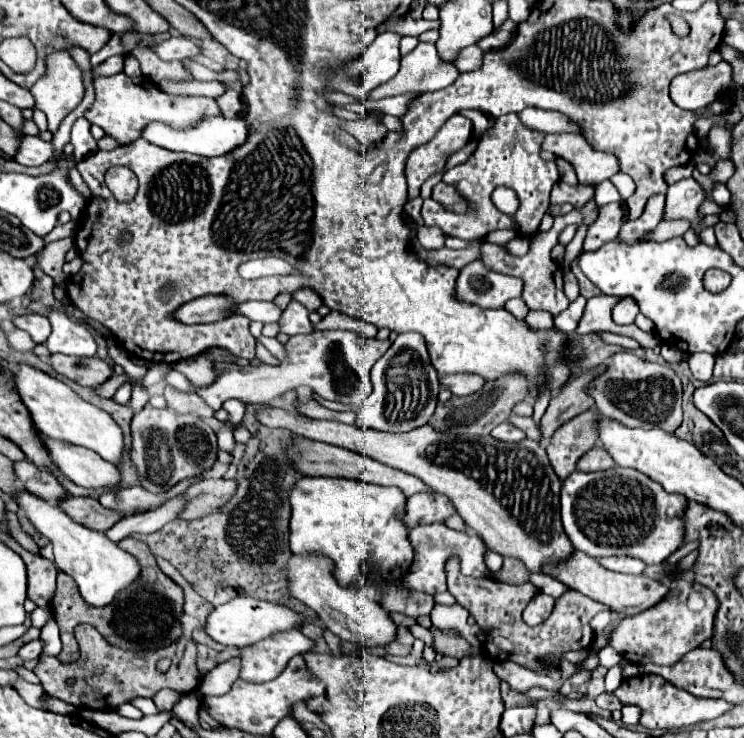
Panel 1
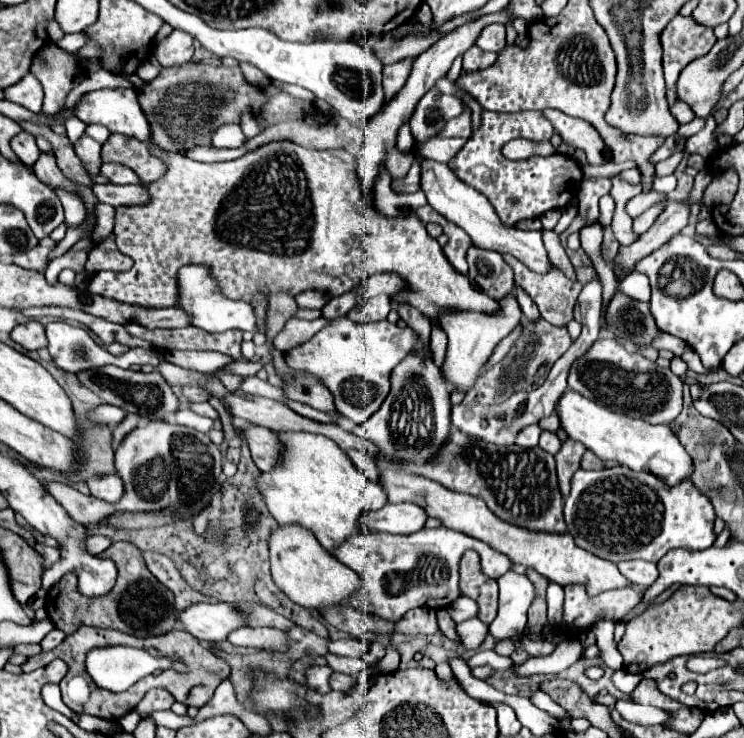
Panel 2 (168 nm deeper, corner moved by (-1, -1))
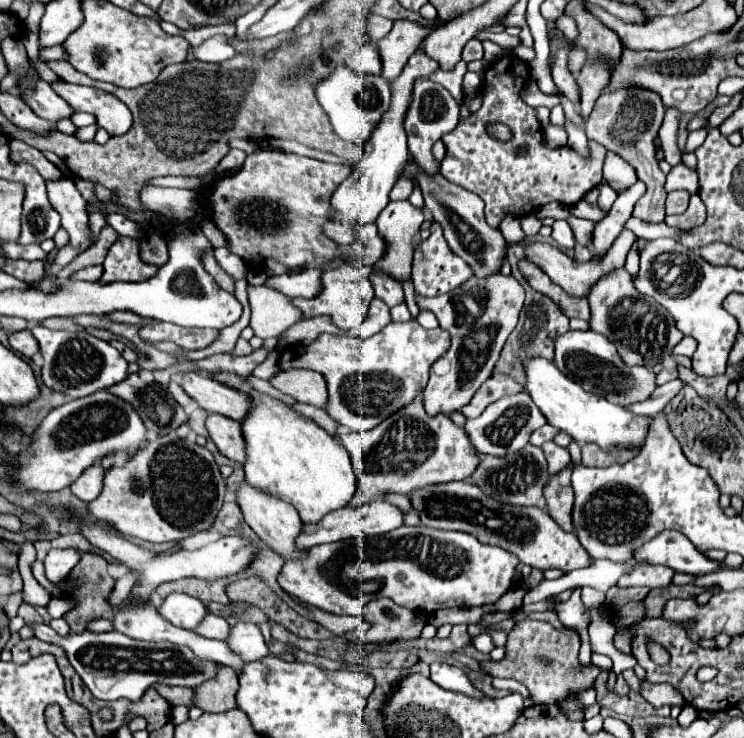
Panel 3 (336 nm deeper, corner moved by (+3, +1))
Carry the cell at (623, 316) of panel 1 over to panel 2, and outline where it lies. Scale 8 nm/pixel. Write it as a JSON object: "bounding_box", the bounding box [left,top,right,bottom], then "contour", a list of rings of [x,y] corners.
{"bounding_box":[619,273,651,301],"contour":[[[633,273],[633,277],[625,277],[621,281],[619,291],[623,295],[629,295],[629,299],[633,297],[635,301],[649,301],[651,297],[651,287],[649,287],[649,279],[641,273]]]}

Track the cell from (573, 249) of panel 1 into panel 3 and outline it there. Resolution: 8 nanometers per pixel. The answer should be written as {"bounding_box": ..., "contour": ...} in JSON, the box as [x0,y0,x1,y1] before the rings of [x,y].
{"bounding_box":[555,221,575,249],"contour":[[[557,221],[557,223],[555,223],[555,243],[557,243],[561,249],[567,249],[567,247],[573,247],[573,245],[575,245],[573,231],[571,231],[571,227],[569,227],[565,221]]]}

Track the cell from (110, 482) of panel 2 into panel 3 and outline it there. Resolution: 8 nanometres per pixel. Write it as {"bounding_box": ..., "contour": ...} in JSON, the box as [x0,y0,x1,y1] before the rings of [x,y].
{"bounding_box":[71,465,103,503],"contour":[[[99,465],[89,467],[89,471],[85,471],[85,475],[81,475],[71,485],[71,493],[85,503],[93,501],[101,493],[101,489],[103,489],[103,469]]]}

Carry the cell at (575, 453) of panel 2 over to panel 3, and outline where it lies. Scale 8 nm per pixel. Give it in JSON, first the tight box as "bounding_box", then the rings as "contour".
{"bounding_box":[545,465,573,533],"contour":[[[571,465],[557,475],[557,479],[551,479],[545,487],[545,499],[547,499],[547,511],[549,515],[559,523],[563,531],[573,533],[573,487],[571,487]]]}

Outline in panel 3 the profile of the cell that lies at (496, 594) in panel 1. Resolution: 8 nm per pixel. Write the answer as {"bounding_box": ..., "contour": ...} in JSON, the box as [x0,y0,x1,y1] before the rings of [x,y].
{"bounding_box":[581,587,605,609],"contour":[[[583,587],[583,591],[581,591],[581,599],[583,599],[585,607],[593,609],[593,607],[601,607],[605,597],[603,597],[603,593],[601,593],[601,591],[593,591],[591,587]]]}

